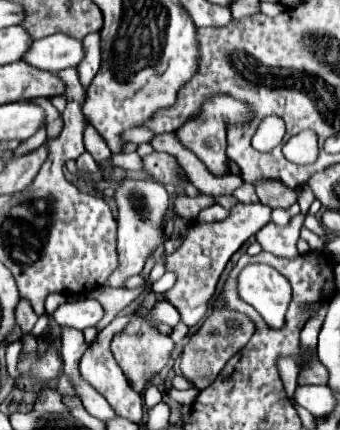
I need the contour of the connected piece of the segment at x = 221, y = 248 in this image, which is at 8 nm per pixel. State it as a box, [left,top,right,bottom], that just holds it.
[166,202,272,328]

